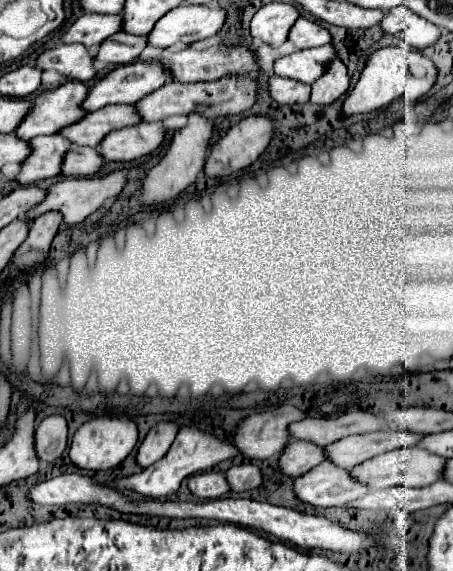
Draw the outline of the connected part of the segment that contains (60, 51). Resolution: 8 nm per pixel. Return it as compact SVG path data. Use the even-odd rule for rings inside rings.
M60 44L52 50L46 50L36 60L36 66L42 70L58 70L66 78L88 82L96 76L94 56L82 44Z

